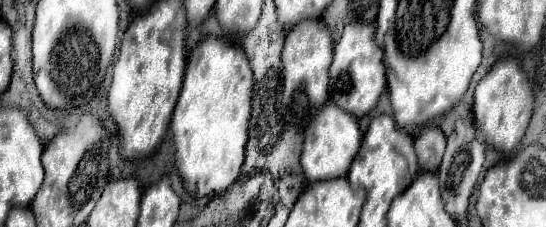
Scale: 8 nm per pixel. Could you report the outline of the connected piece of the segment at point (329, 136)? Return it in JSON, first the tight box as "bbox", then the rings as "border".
{"bbox":[300,102,362,182],"border":[[[326,102],[326,106],[322,106],[322,110],[318,112],[318,118],[314,118],[314,122],[310,122],[310,126],[304,130],[300,164],[308,182],[346,176],[348,166],[358,152],[360,140],[362,140],[362,132],[360,132],[358,120],[352,114],[338,108],[334,102]]]}

